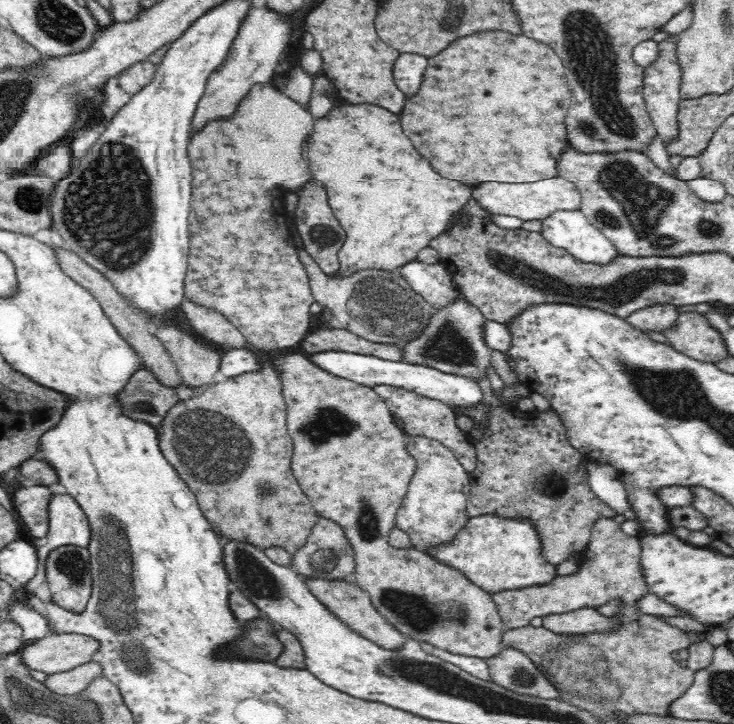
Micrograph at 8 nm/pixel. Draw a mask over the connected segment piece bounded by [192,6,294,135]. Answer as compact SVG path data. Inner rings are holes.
M250 6L248 16L240 24L238 36L224 58L224 62L208 77L205 91L199 100L192 118L192 135L202 131L211 121L224 121L236 112L240 100L248 94L248 90L256 84L268 84L272 81L277 64L284 58L291 42L294 18L287 20L285 16L268 10L265 6Z

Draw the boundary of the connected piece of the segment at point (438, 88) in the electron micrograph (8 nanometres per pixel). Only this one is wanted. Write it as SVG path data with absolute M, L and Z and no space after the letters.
M503 30L476 32L470 36L462 36L451 42L440 54L428 59L420 90L408 97L402 112L399 113L402 129L411 140L417 152L424 156L439 176L456 180L468 186L476 186L484 182L500 183L532 183L548 178L555 178L560 156L569 145L565 119L571 104L571 91L563 68L562 59L550 48L523 34L512 34Z

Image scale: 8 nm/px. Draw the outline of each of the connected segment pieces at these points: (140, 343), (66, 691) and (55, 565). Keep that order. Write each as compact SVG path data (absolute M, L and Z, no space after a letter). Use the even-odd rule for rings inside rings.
M56 248L56 258L58 258L58 264L60 264L62 272L72 278L72 280L75 280L80 286L88 289L88 292L98 301L104 314L117 330L117 333L124 337L124 340L128 341L128 344L131 345L137 352L137 355L142 359L144 368L152 371L160 383L166 387L177 387L180 385L181 380L177 366L172 362L170 354L168 354L168 351L164 348L160 339L154 335L144 315L132 306L129 306L127 300L124 300L118 294L118 291L113 288L112 283L108 282L107 278L104 278L100 272L92 270L92 268L90 268L82 258L78 258L74 252Z
M90 662L76 669L48 676L42 683L48 689L60 695L76 695L88 688L88 684L96 677L103 676L103 668L99 663Z
M60 546L60 548L56 548L48 554L44 568L46 568L46 582L48 582L52 601L56 602L58 607L62 607L62 609L74 614L84 612L87 602L91 598L93 584L91 553L88 547Z

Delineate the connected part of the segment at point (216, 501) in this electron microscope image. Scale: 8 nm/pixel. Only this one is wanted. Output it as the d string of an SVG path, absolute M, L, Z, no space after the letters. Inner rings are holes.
M261 362L259 371L250 371L236 375L230 378L221 379L205 387L199 396L176 403L162 420L158 428L158 442L160 450L168 459L168 462L177 470L177 473L183 478L189 489L196 495L197 503L204 513L204 517L208 519L210 524L215 525L221 534L229 539L238 539L240 541L248 541L256 547L265 549L268 547L280 547L294 554L300 550L308 540L313 526L319 519L319 514L313 509L311 500L300 490L292 470L290 470L290 454L292 454L293 440L287 429L286 422L286 403L282 395L281 380L272 363Z

